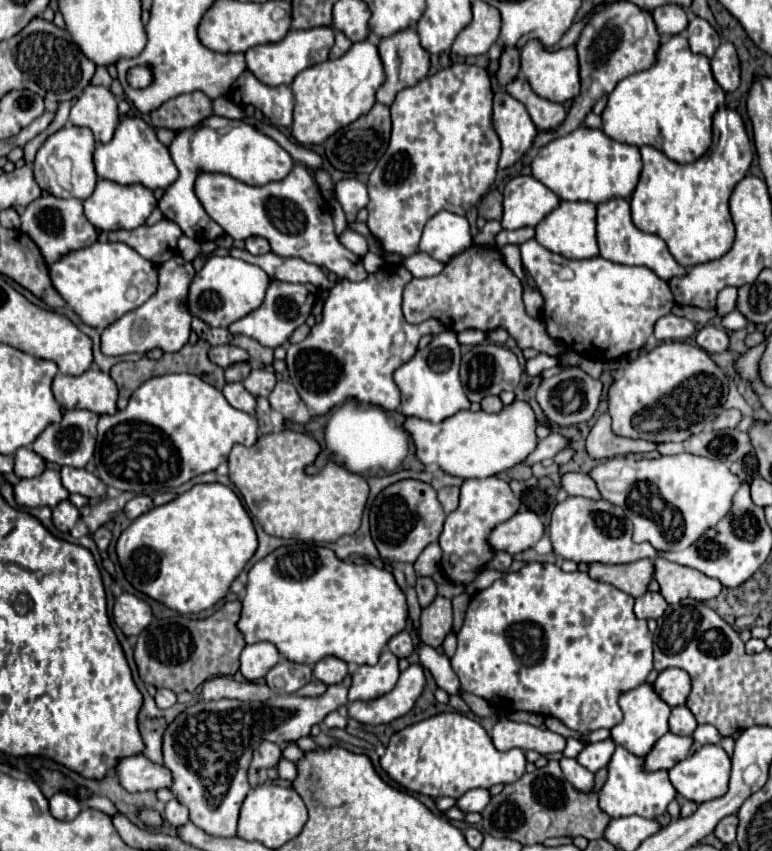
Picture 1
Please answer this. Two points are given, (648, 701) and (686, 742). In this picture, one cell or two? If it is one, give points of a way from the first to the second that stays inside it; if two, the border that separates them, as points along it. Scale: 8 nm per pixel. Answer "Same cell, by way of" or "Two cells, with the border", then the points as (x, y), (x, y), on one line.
Two cells, with the border (644, 758), (650, 753), (652, 747), (656, 745), (658, 739), (669, 732)

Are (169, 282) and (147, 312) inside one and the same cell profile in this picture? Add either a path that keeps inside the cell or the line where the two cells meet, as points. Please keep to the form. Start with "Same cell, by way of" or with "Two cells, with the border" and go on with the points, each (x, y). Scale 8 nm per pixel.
Same cell, by way of (163, 297)

